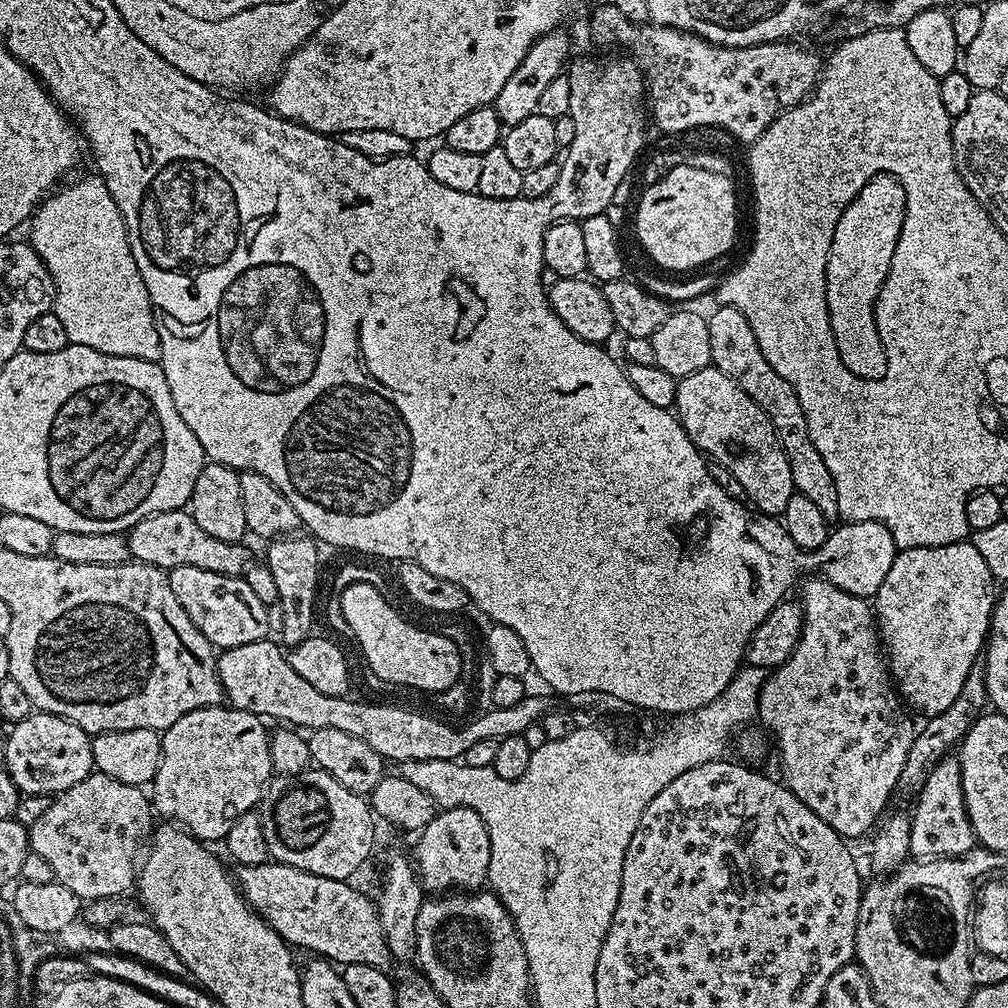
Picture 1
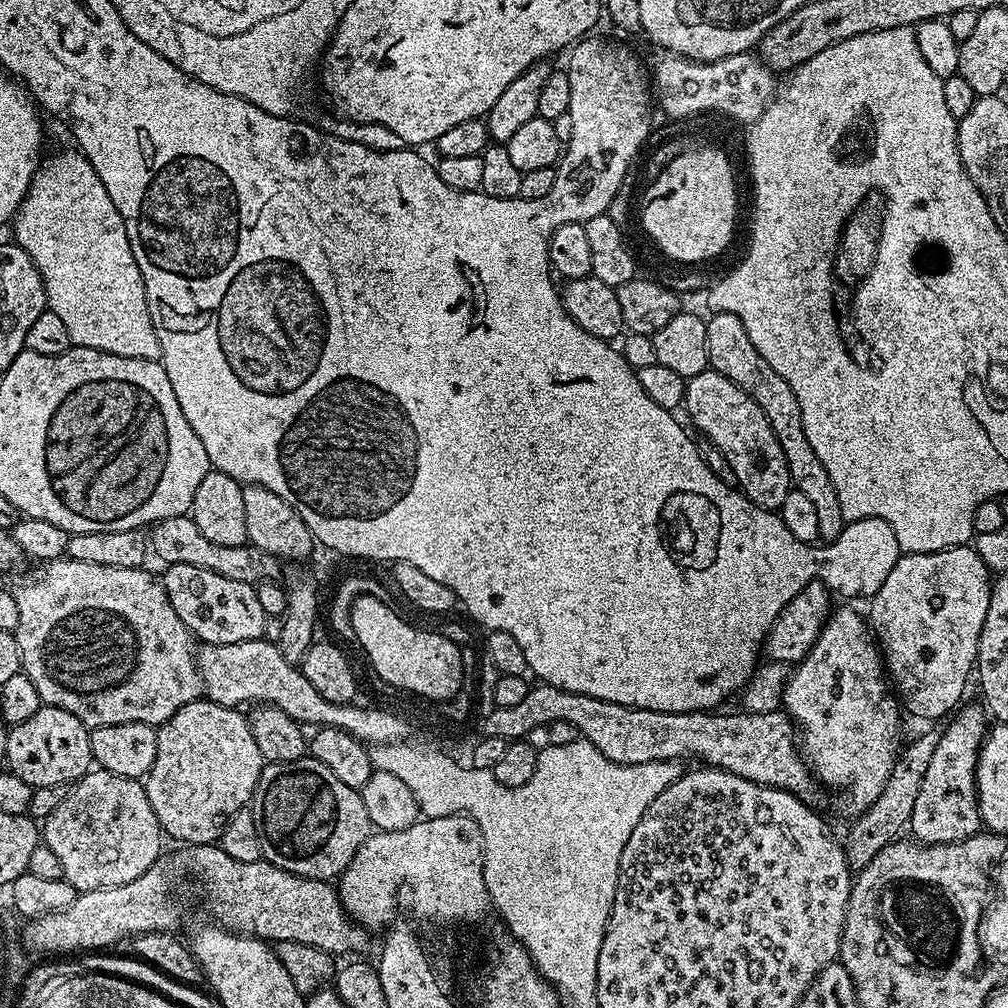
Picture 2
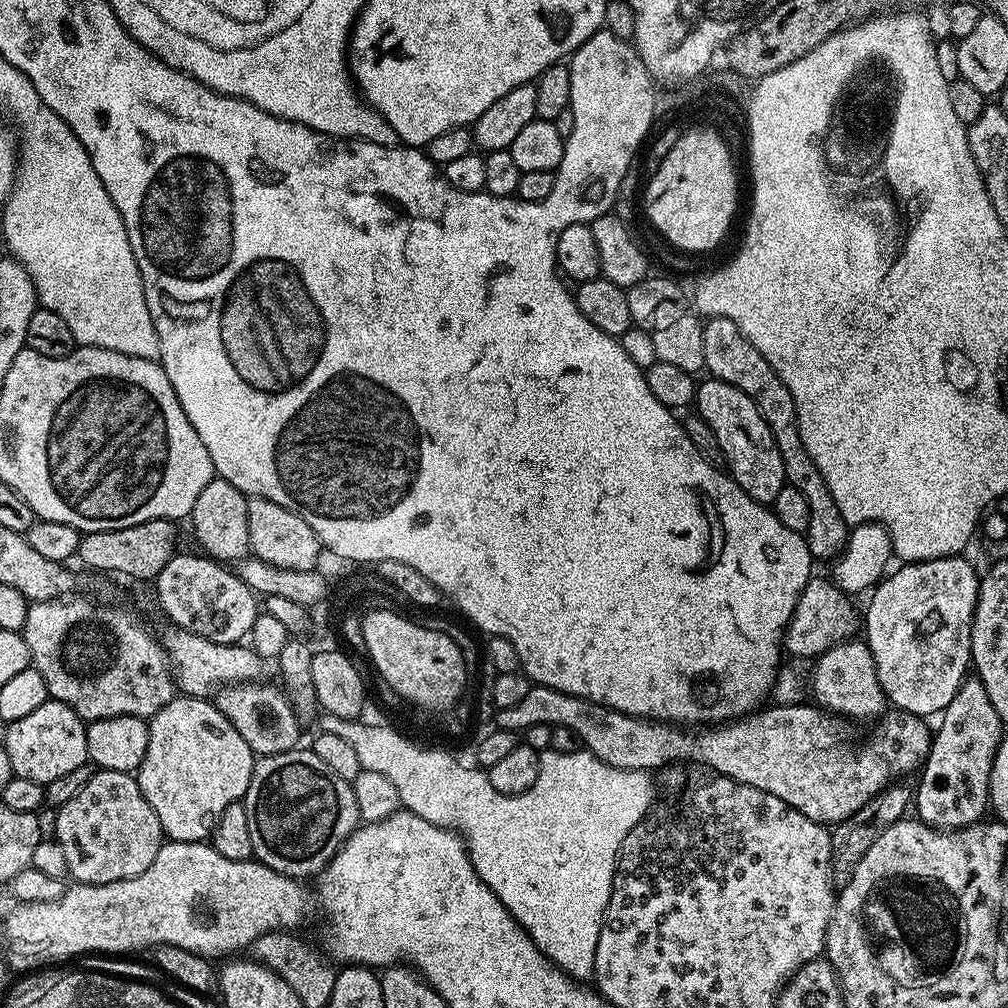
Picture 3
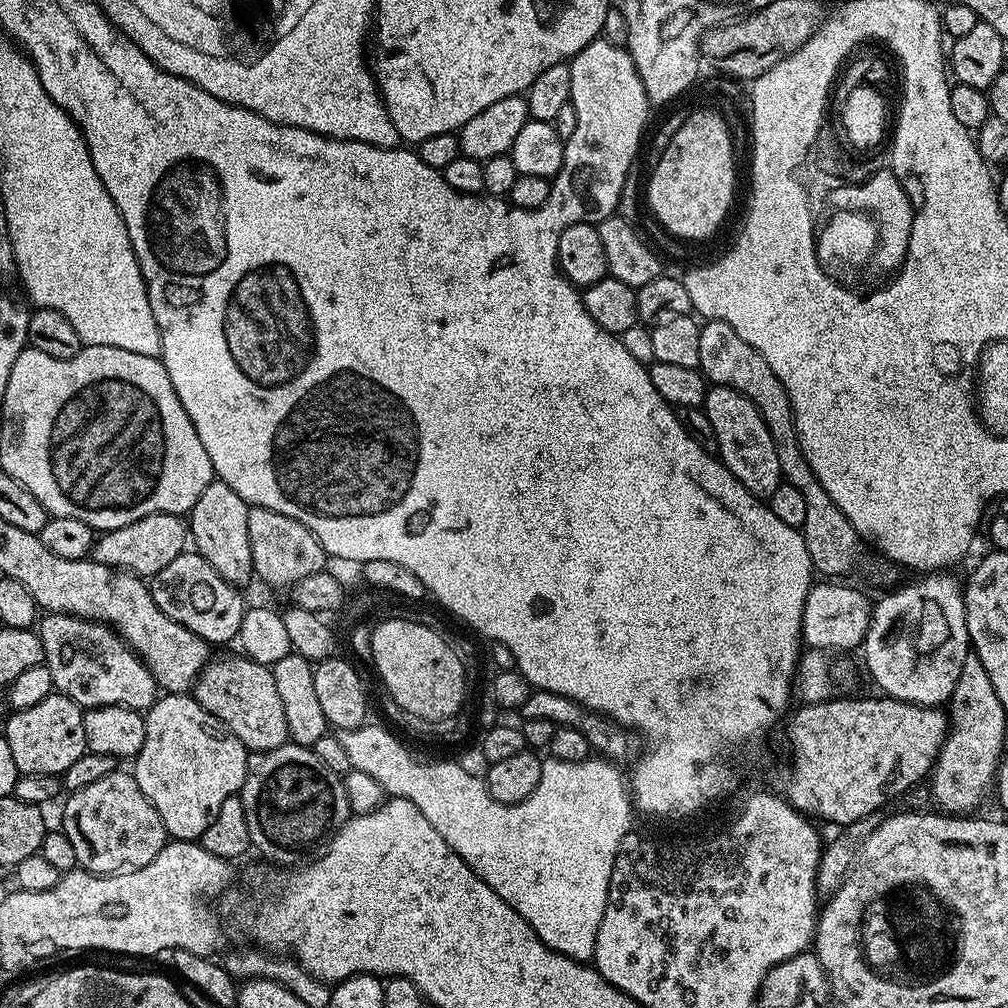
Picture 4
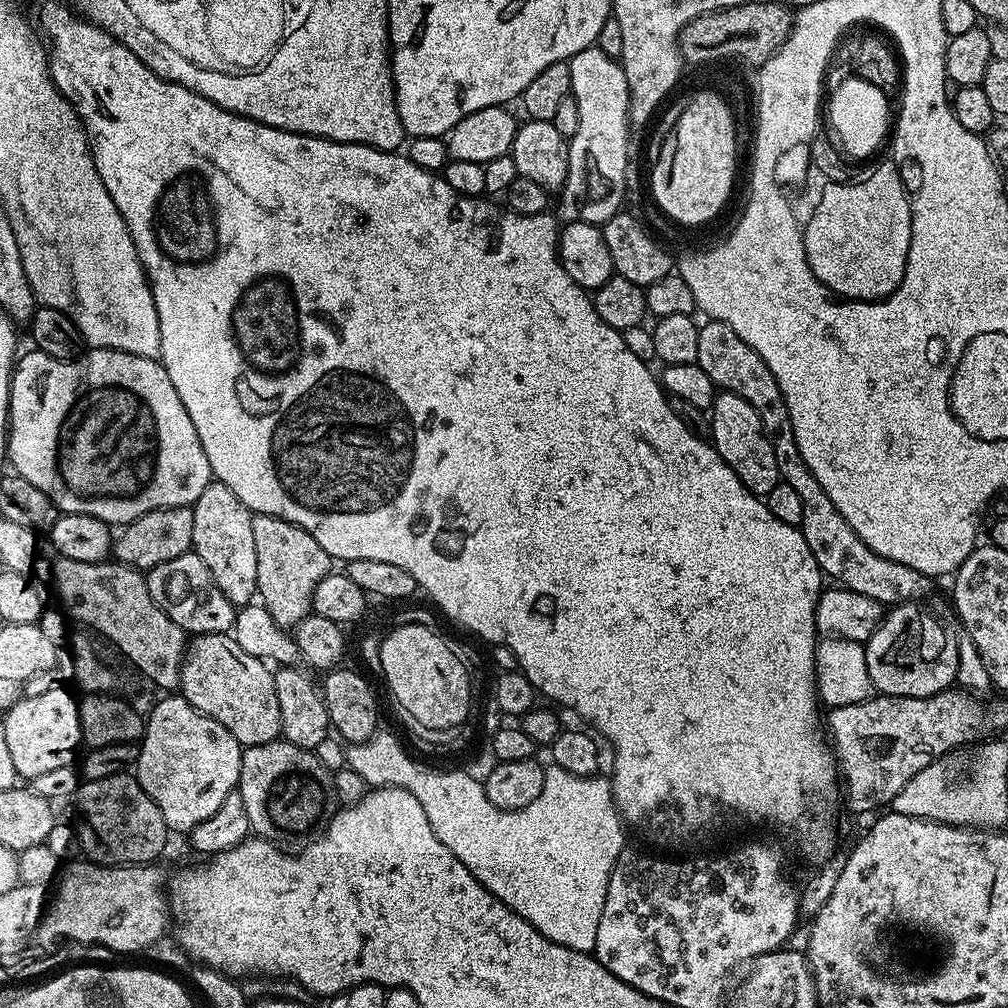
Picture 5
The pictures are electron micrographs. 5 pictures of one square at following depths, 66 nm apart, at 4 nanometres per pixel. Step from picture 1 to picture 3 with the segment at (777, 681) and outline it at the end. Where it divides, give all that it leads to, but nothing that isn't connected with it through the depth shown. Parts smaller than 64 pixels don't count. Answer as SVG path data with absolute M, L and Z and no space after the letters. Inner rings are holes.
M853 638L851 640L843 640L842 643L834 645L832 648L827 648L820 656L815 657L814 663L811 665L812 668L812 688L810 684L810 692L816 695L815 703L819 707L835 714L837 717L843 718L843 716L849 716L852 720L872 720L875 721L877 718L885 715L886 712L886 697L882 686L878 682L878 670L874 666L874 654L870 654L867 643L863 639Z

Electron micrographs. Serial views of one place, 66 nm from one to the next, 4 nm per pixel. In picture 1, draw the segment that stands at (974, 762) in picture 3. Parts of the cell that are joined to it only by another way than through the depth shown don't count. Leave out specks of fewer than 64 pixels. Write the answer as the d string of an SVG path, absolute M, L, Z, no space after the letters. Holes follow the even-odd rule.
M945 755L932 768L922 790L915 797L916 809L911 809L910 853L913 857L925 860L951 858L971 852L978 841L966 810L962 794L962 770L955 755Z

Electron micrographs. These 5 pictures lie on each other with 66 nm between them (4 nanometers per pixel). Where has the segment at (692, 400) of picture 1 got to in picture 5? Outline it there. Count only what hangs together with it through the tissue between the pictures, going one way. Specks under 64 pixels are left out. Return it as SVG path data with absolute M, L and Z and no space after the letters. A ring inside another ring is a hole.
M717 391L716 401L710 409L710 440L726 466L730 466L730 470L734 470L734 474L738 474L741 482L756 496L768 497L781 482L778 462L774 462L774 450L764 432L764 424L746 398L738 398L733 392Z

